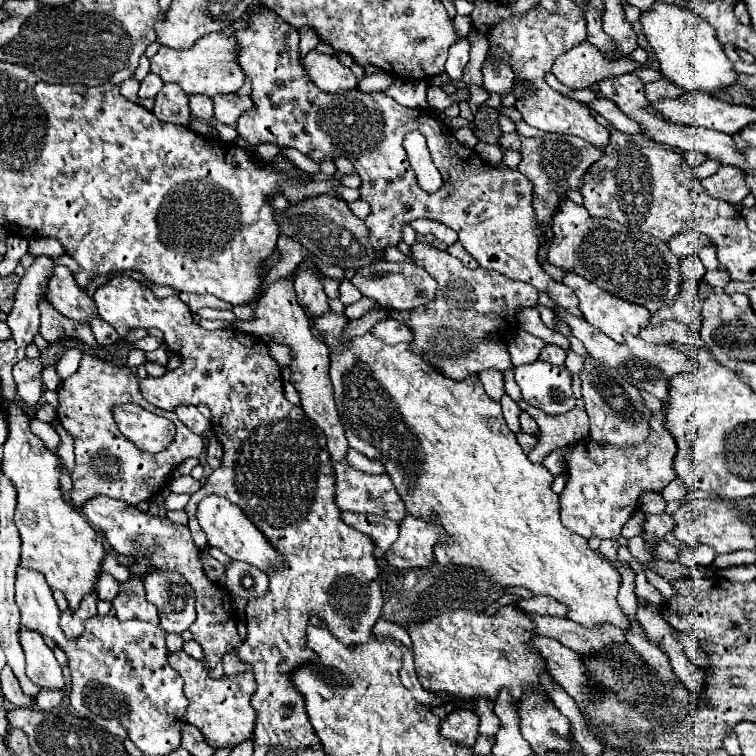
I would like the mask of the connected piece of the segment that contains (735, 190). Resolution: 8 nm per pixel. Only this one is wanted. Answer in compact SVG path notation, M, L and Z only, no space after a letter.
M722 165L722 169L718 169L716 175L704 179L702 185L712 197L732 205L740 205L742 199L750 193L746 187L746 171L734 165Z

